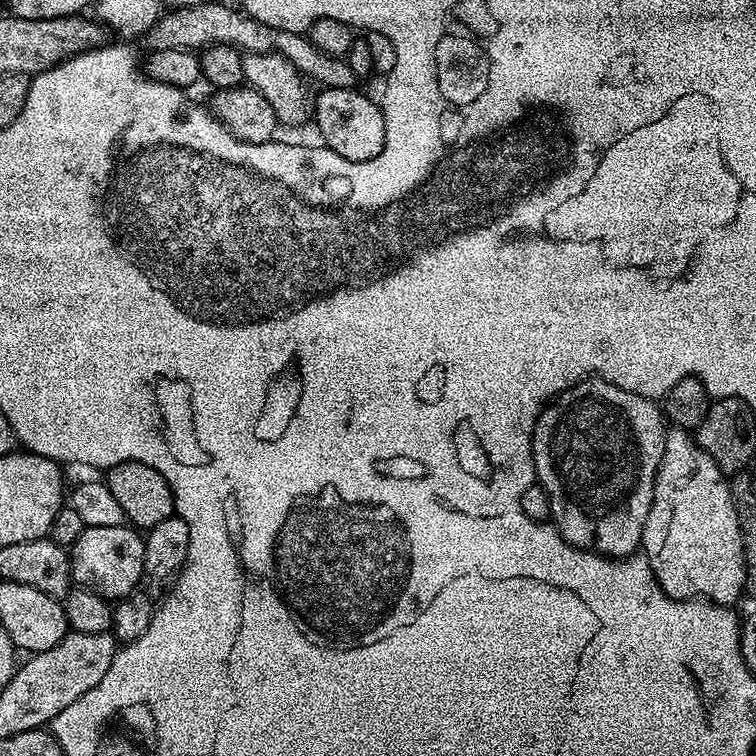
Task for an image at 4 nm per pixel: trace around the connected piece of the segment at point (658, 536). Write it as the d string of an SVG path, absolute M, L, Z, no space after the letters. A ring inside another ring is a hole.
M669 427L664 434L664 449L660 454L660 465L654 482L654 498L650 506L650 514L646 518L644 533L640 539L642 545L642 555L648 559L648 565L652 567L654 578L659 582L660 589L670 598L675 600L711 600L713 604L722 604L725 606L735 605L735 600L739 596L745 595L744 579L746 578L746 566L744 565L744 532L740 529L736 507L732 501L732 489L730 480L726 473L720 469L718 462L702 450L702 446L696 443L695 435L691 431L683 428Z

